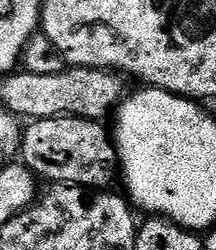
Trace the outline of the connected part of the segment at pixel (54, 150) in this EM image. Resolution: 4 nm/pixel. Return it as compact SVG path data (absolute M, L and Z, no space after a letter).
M55 116L34 119L29 129L20 133L20 163L24 164L34 177L53 184L74 184L77 188L105 190L110 187L113 176L118 175L117 147L105 130L104 123L96 119L77 116Z

